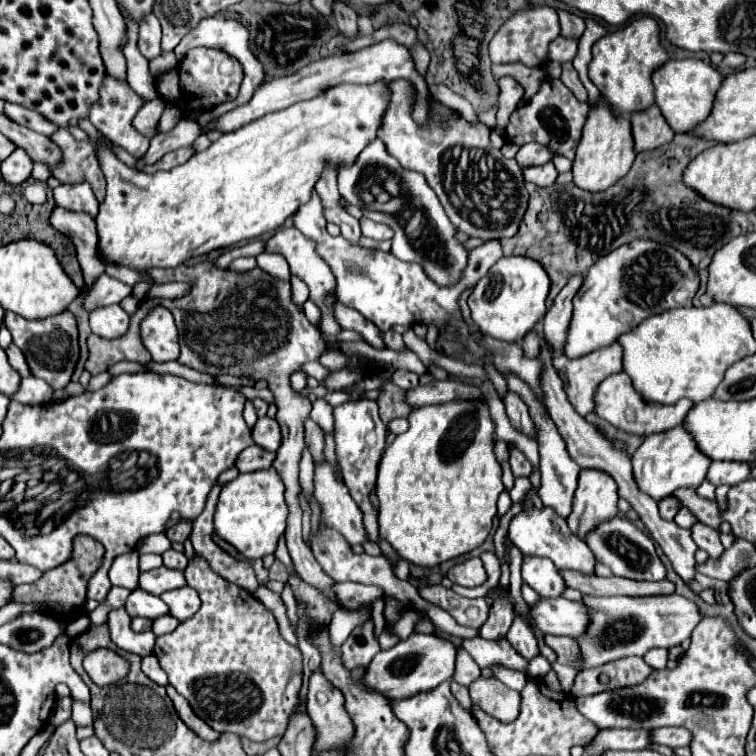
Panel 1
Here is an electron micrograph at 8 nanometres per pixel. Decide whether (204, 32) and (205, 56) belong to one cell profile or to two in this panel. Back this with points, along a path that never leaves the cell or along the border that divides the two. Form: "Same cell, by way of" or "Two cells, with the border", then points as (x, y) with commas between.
Two cells, with the border (179, 61), (183, 60), (190, 50), (205, 46), (226, 51), (243, 66), (244, 79), (237, 98), (231, 102), (216, 106), (214, 109), (206, 110)

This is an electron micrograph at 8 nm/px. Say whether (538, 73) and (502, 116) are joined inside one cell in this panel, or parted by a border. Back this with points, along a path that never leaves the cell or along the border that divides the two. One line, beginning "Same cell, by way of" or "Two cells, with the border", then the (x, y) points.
Two cells, with the border (498, 80), (504, 76), (514, 77), (523, 86), (524, 98)

